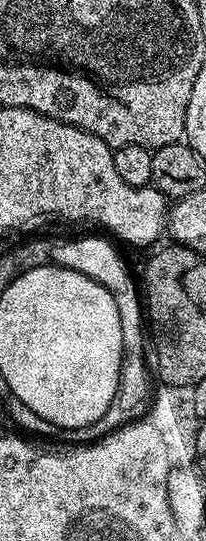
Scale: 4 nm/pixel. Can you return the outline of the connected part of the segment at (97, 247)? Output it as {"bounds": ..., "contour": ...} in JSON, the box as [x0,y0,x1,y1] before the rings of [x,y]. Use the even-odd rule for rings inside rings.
{"bounds":[64,234,152,403],"contour":[[[97,234],[86,235],[83,239],[74,239],[67,247],[64,247],[64,265],[68,269],[84,273],[84,277],[104,285],[104,289],[113,293],[123,322],[122,364],[120,365],[120,381],[116,385],[116,395],[123,399],[141,397],[146,403],[152,397],[152,384],[150,385],[152,367],[148,362],[148,319],[144,314],[144,299],[140,294],[139,284],[138,287],[134,284],[134,279],[130,276],[121,253],[118,252],[119,244],[111,241],[105,234]]]}

